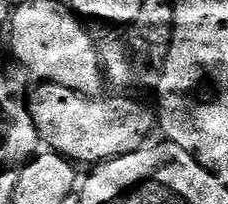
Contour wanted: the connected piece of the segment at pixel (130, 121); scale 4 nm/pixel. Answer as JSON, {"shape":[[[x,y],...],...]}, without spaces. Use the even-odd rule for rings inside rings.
{"shape":[[[39,82],[36,87],[30,95],[29,105],[40,143],[48,151],[60,154],[70,162],[98,164],[129,156],[144,149],[152,141],[151,133],[156,133],[156,111],[134,102],[131,99],[134,97],[88,96],[52,82]]]}

